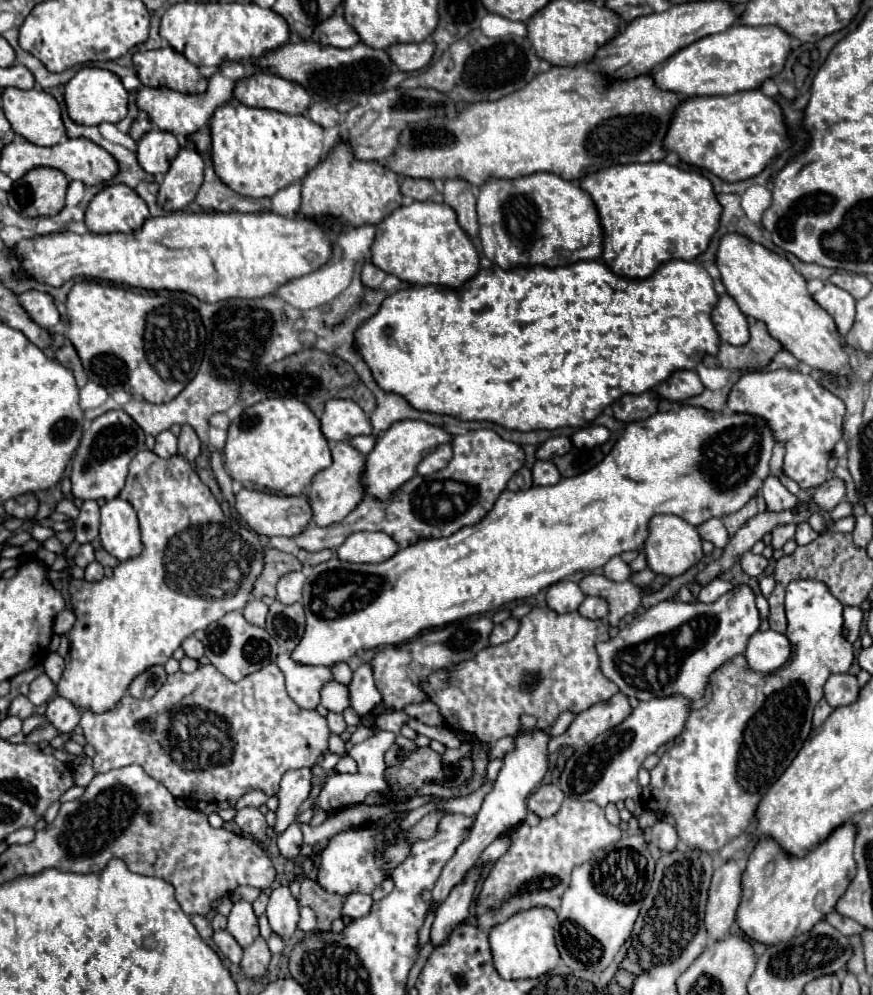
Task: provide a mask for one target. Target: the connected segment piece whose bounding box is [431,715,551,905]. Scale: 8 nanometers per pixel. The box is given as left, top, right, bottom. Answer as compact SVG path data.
M525 715L521 719L523 731L517 735L517 747L513 753L507 753L503 759L503 769L499 771L499 777L495 781L495 789L485 797L481 811L475 817L475 825L469 833L469 837L459 845L455 857L451 861L447 861L447 865L443 867L431 895L433 895L433 903L441 903L449 891L463 879L463 875L475 865L475 861L479 859L479 855L483 853L483 849L493 843L501 833L513 829L515 825L523 823L527 817L527 797L529 793L539 785L539 781L545 777L547 773L547 743L549 743L549 735L547 731L541 731L535 727L535 719Z

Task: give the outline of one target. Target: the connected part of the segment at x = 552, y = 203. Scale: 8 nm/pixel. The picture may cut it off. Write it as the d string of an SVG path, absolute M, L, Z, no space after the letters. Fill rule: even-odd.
M533 173L517 179L489 179L479 189L477 215L481 227L481 245L485 257L501 269L515 269L515 265L547 265L563 267L577 261L599 259L603 251L603 229L593 199L573 181L565 181L553 173Z

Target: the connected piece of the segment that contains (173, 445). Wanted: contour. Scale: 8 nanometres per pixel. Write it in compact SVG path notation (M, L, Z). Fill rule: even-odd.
M163 431L157 435L157 443L155 443L155 449L153 449L155 455L167 459L167 457L173 457L177 453L177 437L171 433L171 431Z

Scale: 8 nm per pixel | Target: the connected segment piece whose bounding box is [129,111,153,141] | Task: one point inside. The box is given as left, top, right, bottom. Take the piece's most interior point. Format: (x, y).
(141, 125)

